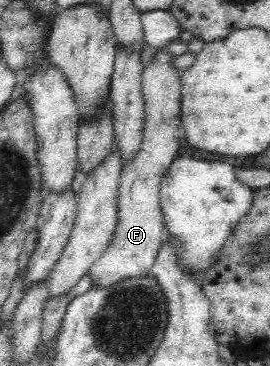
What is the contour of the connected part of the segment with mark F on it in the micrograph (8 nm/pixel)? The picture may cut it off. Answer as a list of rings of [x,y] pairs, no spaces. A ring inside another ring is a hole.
[[[163,49],[158,50],[154,59],[141,75],[141,91],[144,99],[144,123],[142,142],[135,159],[122,169],[117,185],[117,225],[112,240],[89,273],[92,288],[105,291],[119,282],[143,279],[150,275],[159,250],[162,248],[164,233],[160,208],[160,181],[172,161],[178,157],[180,138],[178,127],[179,97],[178,73],[169,66],[172,56]]]

